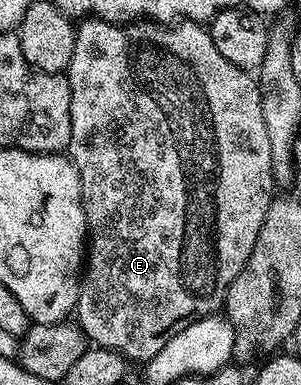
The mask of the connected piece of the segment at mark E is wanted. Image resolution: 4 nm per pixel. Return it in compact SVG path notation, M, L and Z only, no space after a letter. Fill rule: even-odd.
M95 18L81 24L84 25L76 28L74 54L66 69L72 119L72 133L66 152L78 170L80 201L84 217L88 219L86 267L82 272L74 320L93 345L121 353L132 362L147 362L158 354L158 350L162 350L162 346L166 346L166 342L170 342L170 338L182 334L186 326L223 309L230 282L234 282L246 266L250 250L254 250L254 242L258 242L266 210L274 199L270 134L266 134L266 118L262 118L259 83L253 73L242 71L234 66L234 62L226 62L226 58L218 54L218 46L214 46L207 27L196 22L180 22L168 27L152 22L121 26Z

